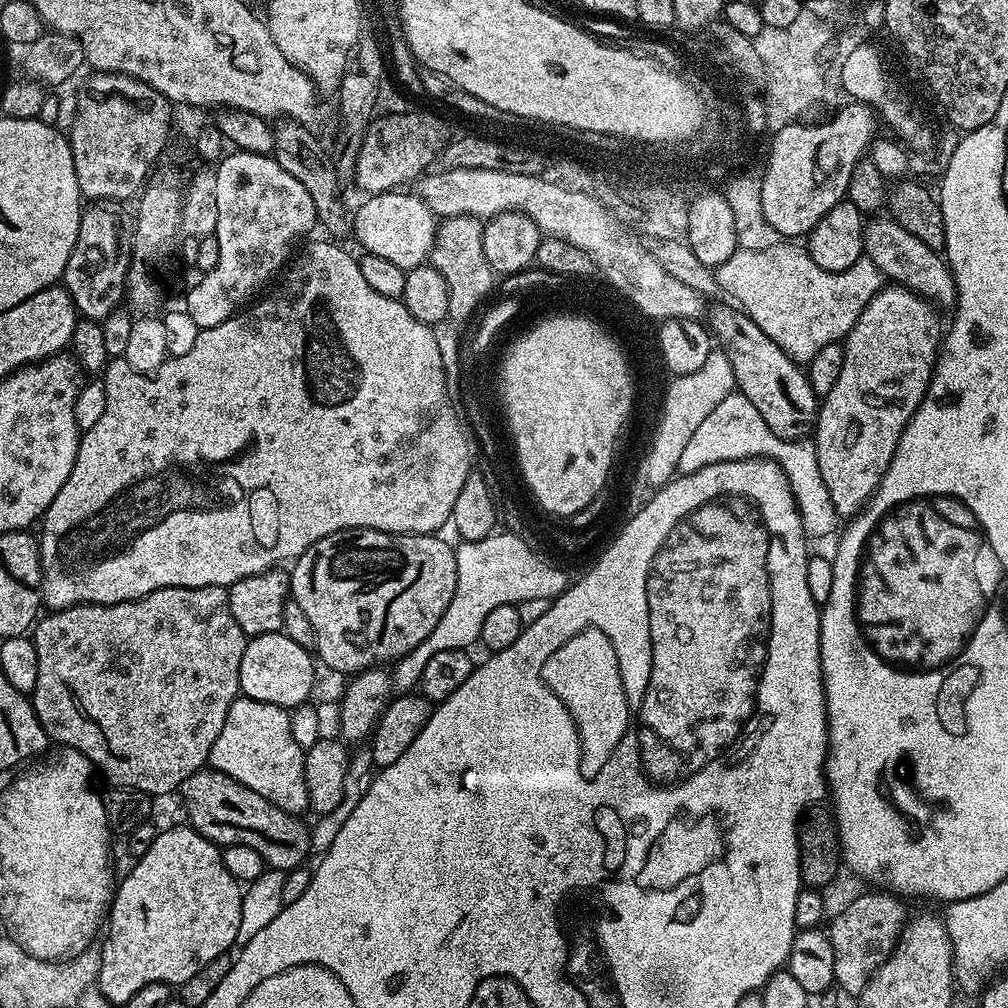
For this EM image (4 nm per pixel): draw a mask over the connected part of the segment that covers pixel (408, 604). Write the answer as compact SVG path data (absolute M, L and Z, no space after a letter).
M348 528L345 532L335 532L310 546L304 553L297 556L290 568L290 596L291 599L302 606L302 614L310 618L310 626L314 626L316 635L315 655L319 663L333 668L336 672L348 672L355 674L366 672L377 666L388 666L405 656L414 646L418 646L438 626L438 618L446 614L450 606L450 598L454 598L454 586L456 585L456 550L450 543L439 540L441 537L436 534L393 534L390 532L379 532L373 528Z

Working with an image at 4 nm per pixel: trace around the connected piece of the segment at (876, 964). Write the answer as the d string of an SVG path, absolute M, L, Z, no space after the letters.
M868 890L865 896L852 900L832 920L832 928L827 929L834 946L835 983L844 992L858 994L879 971L892 952L905 929L903 899L880 890Z

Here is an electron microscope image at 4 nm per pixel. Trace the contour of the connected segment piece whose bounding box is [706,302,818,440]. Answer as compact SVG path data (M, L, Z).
M732 302L716 304L707 309L706 327L714 337L719 351L728 359L732 379L739 395L754 402L754 410L762 414L769 433L777 440L798 440L813 431L818 411L818 397L810 386L805 369L765 334L746 315L743 308Z

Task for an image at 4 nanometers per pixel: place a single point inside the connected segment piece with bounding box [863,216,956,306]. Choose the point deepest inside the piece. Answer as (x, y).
(909, 262)

